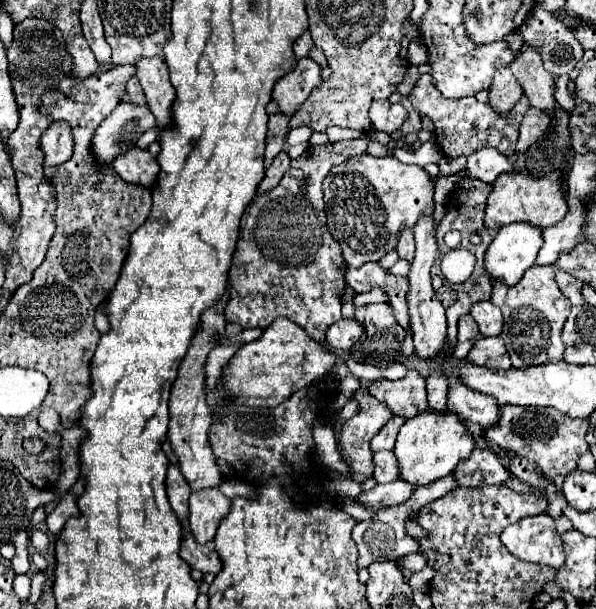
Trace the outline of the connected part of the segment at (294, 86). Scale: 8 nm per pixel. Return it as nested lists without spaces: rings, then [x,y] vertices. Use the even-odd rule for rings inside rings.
[[[300,58],[296,68],[276,82],[272,98],[280,104],[284,114],[294,114],[300,104],[322,82],[322,66],[312,58]]]

